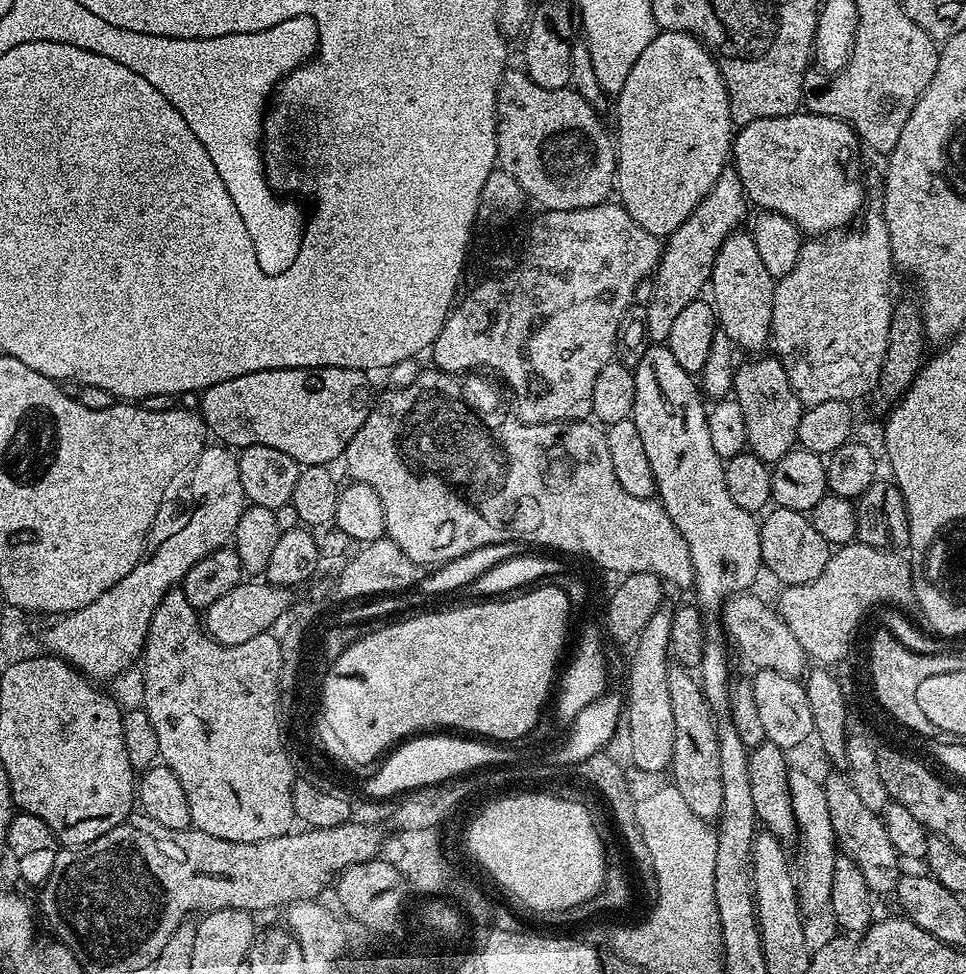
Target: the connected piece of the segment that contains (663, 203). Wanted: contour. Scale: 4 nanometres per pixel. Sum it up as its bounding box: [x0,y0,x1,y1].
[614,30,734,238]

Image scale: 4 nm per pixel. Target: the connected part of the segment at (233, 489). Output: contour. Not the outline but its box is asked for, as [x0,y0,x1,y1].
[42,442,246,682]

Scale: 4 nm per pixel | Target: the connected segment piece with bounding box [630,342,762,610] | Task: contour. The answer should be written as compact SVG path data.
M660 342L648 347L646 354L642 354L642 362L638 362L634 371L636 397L630 419L634 426L638 426L638 438L642 438L642 447L646 449L646 458L656 479L656 496L666 514L670 514L670 522L674 522L682 538L686 538L686 546L690 546L690 558L696 575L694 593L699 607L704 610L719 609L728 597L749 591L756 575L762 572L760 525L757 517L742 510L742 506L737 506L734 498L730 498L730 490L726 490L725 461L714 454L714 445L710 443L706 400L693 373L682 370L674 354L670 354L670 350Z

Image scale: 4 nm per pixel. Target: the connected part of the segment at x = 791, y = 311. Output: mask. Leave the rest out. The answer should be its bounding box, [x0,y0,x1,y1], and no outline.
[770,211,894,406]

